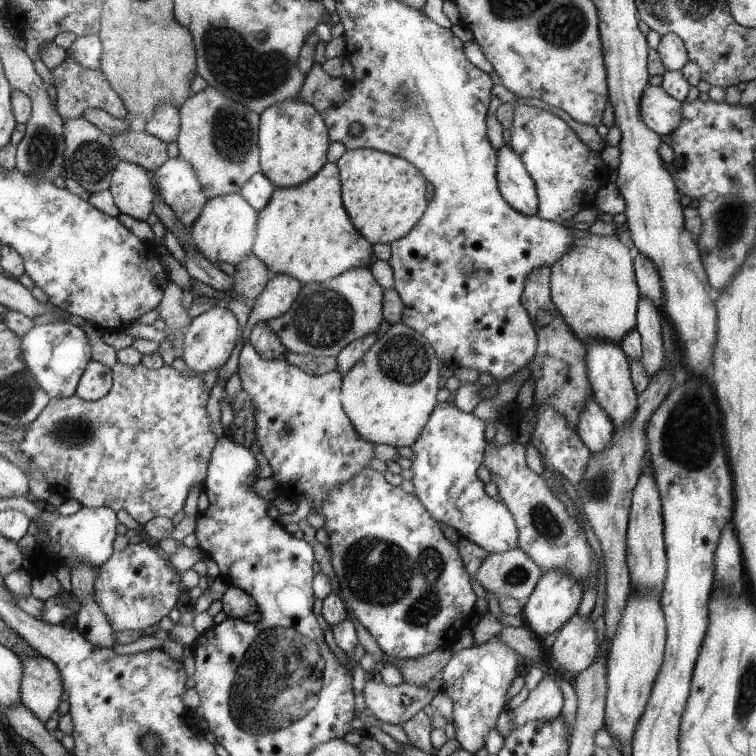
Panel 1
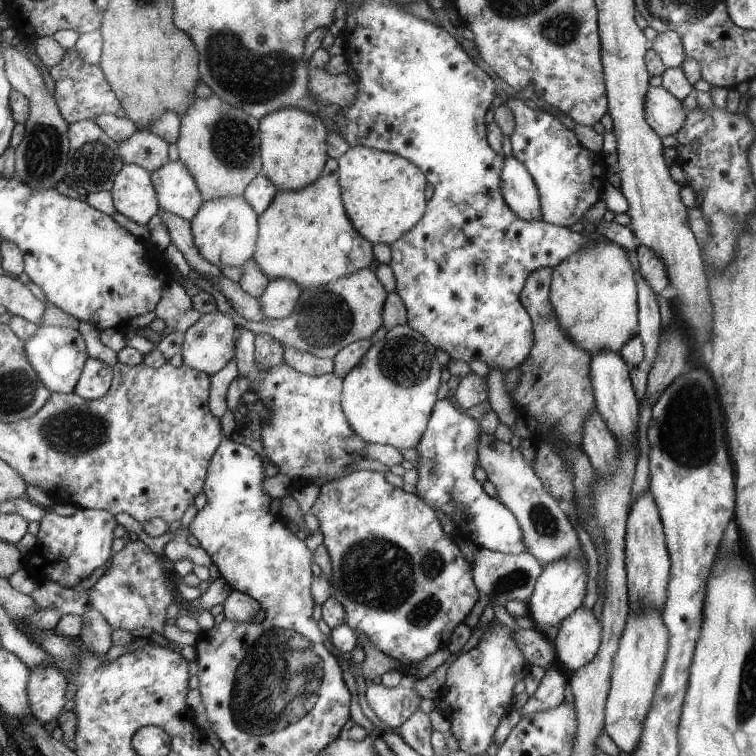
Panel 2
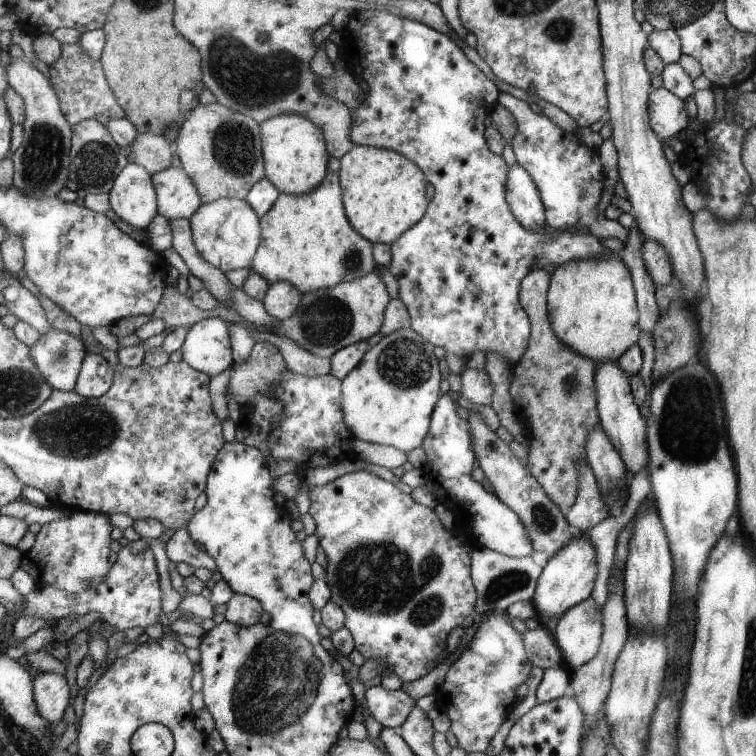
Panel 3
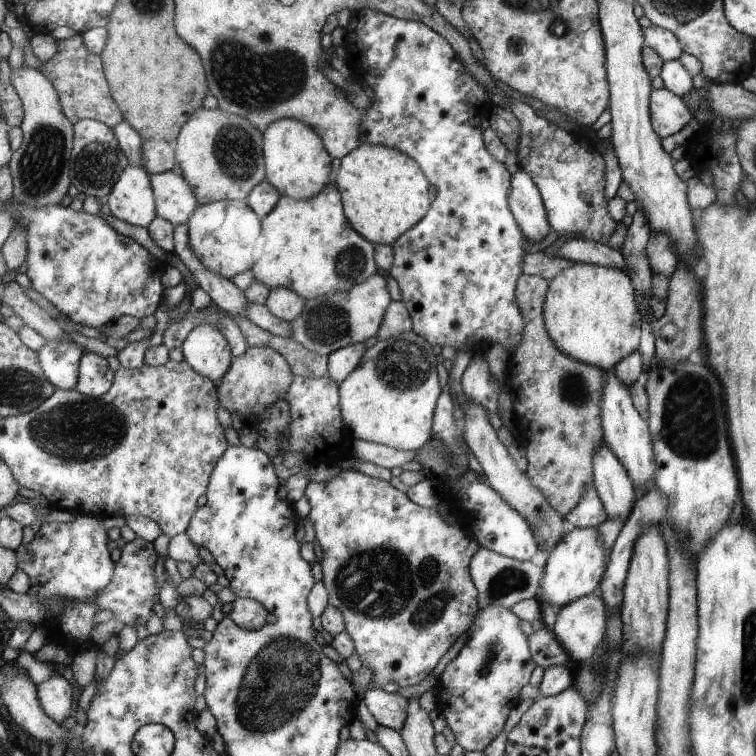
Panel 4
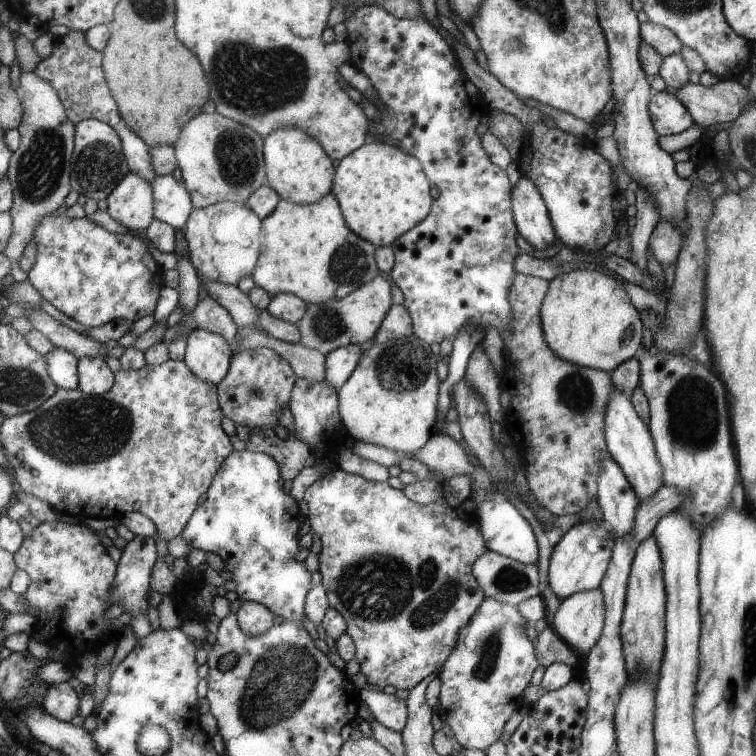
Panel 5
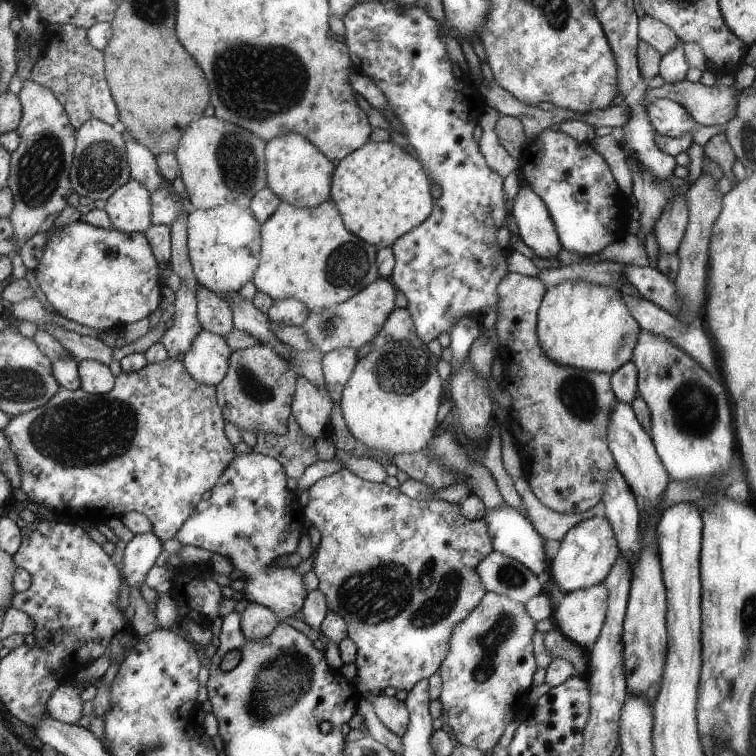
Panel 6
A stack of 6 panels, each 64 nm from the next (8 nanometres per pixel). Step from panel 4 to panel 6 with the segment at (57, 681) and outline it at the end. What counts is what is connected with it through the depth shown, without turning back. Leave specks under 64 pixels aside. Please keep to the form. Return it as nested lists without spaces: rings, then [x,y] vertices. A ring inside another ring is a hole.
[[[58,684],[58,688],[51,693],[46,702],[48,716],[60,723],[75,725],[77,720],[81,718],[81,698],[75,696],[75,688],[71,684]]]

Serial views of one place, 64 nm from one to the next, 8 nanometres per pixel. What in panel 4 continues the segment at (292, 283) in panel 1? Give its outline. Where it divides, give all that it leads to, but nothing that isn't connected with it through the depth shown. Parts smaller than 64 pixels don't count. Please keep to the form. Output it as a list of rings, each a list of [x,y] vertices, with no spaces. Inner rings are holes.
[[[279,286],[269,290],[264,305],[272,315],[290,323],[305,310],[305,299],[295,294],[295,291]]]

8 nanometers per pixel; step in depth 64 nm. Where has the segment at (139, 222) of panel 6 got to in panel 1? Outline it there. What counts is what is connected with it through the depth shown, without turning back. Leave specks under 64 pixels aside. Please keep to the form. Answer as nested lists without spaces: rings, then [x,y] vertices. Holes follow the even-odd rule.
[[[119,161],[110,178],[108,191],[119,212],[143,221],[153,212],[153,182],[148,172],[139,165]]]

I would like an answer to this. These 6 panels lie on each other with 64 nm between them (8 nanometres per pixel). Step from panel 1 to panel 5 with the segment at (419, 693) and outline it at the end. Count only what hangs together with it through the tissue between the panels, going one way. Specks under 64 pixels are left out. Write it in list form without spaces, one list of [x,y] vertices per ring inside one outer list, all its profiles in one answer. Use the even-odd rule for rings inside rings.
[[[367,687],[361,693],[363,704],[367,706],[370,716],[389,730],[400,733],[409,720],[404,699],[387,695],[382,690]]]

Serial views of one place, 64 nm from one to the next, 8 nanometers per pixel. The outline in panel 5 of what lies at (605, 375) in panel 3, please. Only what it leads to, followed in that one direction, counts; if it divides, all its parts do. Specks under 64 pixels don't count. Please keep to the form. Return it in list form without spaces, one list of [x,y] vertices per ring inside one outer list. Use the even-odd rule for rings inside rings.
[[[613,389],[610,400],[606,404],[605,414],[606,449],[626,475],[627,480],[634,489],[639,502],[645,501],[652,494],[658,492],[663,485],[662,465],[654,451],[654,439],[650,437],[649,428],[634,409],[633,403],[621,391]]]

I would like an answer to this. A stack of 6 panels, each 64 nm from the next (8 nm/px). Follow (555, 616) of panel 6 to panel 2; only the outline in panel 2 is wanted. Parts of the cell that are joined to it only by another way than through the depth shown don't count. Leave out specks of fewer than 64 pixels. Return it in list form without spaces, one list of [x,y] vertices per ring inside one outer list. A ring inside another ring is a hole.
[[[579,605],[558,625],[552,640],[556,662],[566,674],[593,660],[601,644],[602,625],[592,609]]]

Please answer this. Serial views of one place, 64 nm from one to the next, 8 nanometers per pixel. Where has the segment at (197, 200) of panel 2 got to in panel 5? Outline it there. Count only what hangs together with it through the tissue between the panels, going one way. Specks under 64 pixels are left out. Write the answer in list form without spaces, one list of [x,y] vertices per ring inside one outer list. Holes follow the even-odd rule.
[[[155,175],[150,186],[153,190],[153,218],[176,230],[183,229],[187,217],[193,212],[191,194],[185,186],[178,184],[171,175]]]

